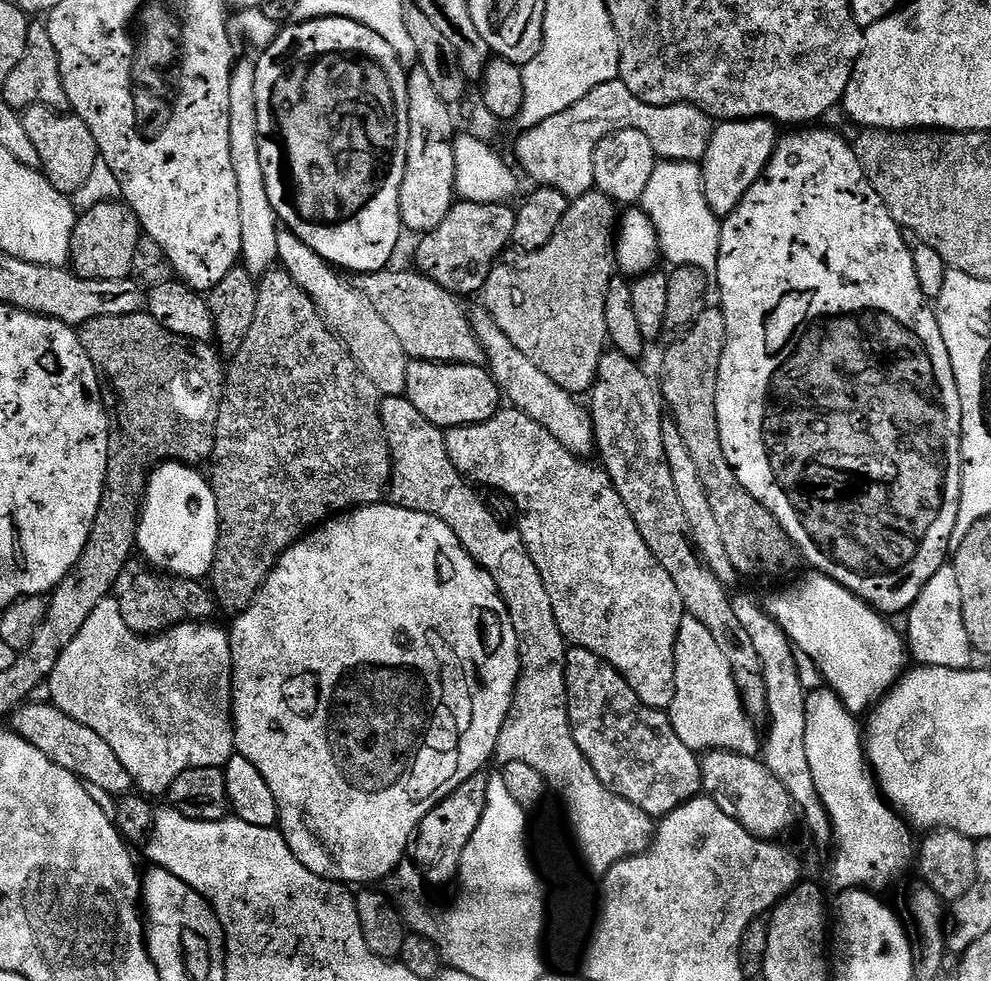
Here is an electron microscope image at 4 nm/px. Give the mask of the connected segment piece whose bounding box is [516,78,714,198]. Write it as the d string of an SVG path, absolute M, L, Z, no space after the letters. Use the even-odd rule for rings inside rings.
M617 78L590 90L582 102L574 102L574 106L562 110L562 114L554 114L554 118L546 118L546 122L521 131L516 140L516 156L525 174L537 180L537 185L556 188L564 196L575 198L593 191L594 150L610 134L627 128L638 130L650 138L661 161L694 164L703 161L713 127L710 117L699 112L694 105L650 106L630 94Z

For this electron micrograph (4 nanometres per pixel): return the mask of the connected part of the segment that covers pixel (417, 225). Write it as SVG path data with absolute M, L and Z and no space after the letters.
M413 67L407 73L407 84L408 148L403 155L400 222L407 231L409 228L410 231L416 232L415 234L427 234L442 226L442 218L450 214L457 199L451 107L438 98L426 70L422 67Z

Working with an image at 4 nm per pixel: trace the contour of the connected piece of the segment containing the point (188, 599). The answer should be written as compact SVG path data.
M130 562L122 570L114 589L114 598L122 610L122 618L130 630L145 638L169 632L180 624L208 622L218 612L216 597L201 581L185 580L171 574L161 574L147 563Z

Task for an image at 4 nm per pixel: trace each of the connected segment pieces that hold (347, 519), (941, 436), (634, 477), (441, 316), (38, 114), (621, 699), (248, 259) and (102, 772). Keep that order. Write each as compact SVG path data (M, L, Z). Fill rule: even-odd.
M391 502L379 504L368 504L364 508L353 508L341 515L333 516L332 519L324 521L323 524L312 529L305 535L304 539L297 540L291 548L284 551L283 556L276 562L276 569L266 578L266 582L260 588L260 593L252 599L252 604L244 612L235 617L236 620L230 627L230 639L232 642L232 723L234 725L234 748L239 755L245 756L266 778L270 790L276 799L276 805L280 807L280 819L278 821L279 831L283 832L284 840L294 850L298 862L306 866L316 876L323 880L334 880L343 882L345 885L364 884L360 886L372 886L375 880L384 880L388 875L395 873L405 863L404 851L409 851L416 835L416 829L420 823L440 805L447 796L452 796L457 790L477 774L476 771L489 759L493 759L498 734L508 717L508 711L512 705L512 695L516 692L516 683L520 677L520 635L516 633L514 622L508 613L508 607L500 599L496 584L492 581L489 572L477 564L469 552L464 549L462 542L438 518L430 514L422 514L414 510L406 510Z
M812 126L807 130L796 130L793 136L779 141L764 172L750 186L750 190L742 198L742 202L720 225L720 257L716 263L714 284L720 287L719 307L726 318L726 342L722 362L718 370L718 390L716 391L716 409L718 410L718 430L722 438L722 450L726 454L726 462L734 470L738 482L743 484L746 491L754 497L762 507L770 510L774 518L786 530L788 537L796 543L800 555L805 561L813 564L815 571L821 576L829 576L846 590L850 590L859 600L865 600L870 607L881 614L888 612L907 613L912 603L922 594L926 582L938 574L940 568L945 567L950 556L950 538L954 534L954 522L958 522L960 509L960 427L962 426L962 402L958 394L958 382L954 378L954 366L950 362L950 354L946 350L946 342L942 338L942 330L936 321L933 305L925 300L922 286L918 286L918 274L914 274L914 258L908 248L908 241L896 219L888 213L888 208L878 198L878 194L870 186L866 174L856 156L855 147L843 135L835 136L832 132L823 132L822 129Z
M615 350L600 359L596 382L590 393L590 415L592 428L596 431L598 456L600 452L599 463L612 479L612 485L618 490L622 502L626 502L626 510L630 510L630 518L634 518L634 526L638 526L646 546L650 546L654 558L666 566L666 574L674 578L674 586L682 598L685 613L698 618L698 622L702 622L702 626L714 634L718 650L726 654L726 662L730 662L745 709L753 717L763 712L765 715L762 674L751 633L742 626L742 622L738 622L733 597L728 597L729 589L714 578L692 545L686 514L682 514L678 493L674 491L674 478L664 460L666 416L662 411L662 396L654 380L636 364L639 363L633 357L623 356Z
M385 270L382 272L366 272L356 274L351 277L350 283L382 314L386 321L386 326L394 330L398 337L398 342L402 342L402 350L408 355L409 361L425 360L431 364L475 364L483 365L485 363L484 351L478 342L478 338L472 329L472 322L469 313L464 313L464 308L459 299L447 292L442 286L438 286L436 280L430 280L421 276L415 270L409 272L392 272Z
M43 104L23 109L22 119L26 134L30 134L30 139L38 150L40 168L50 186L54 186L54 190L58 190L66 198L75 196L82 182L90 178L90 170L94 170L98 159L94 134L90 134L86 122L79 120L75 114L65 114L54 108L46 108Z
M575 646L567 649L564 657L564 677L566 678L566 686L568 687L568 717L572 723L572 737L574 742L578 742L578 746L582 750L584 757L590 762L590 766L594 770L594 774L598 774L598 778L603 784L612 791L614 796L621 796L626 802L630 802L640 812L653 818L663 818L669 816L671 812L681 808L687 804L689 800L695 800L702 792L702 781L700 778L701 761L698 759L697 753L691 748L687 748L682 742L682 738L678 738L676 731L672 729L671 719L663 711L647 708L642 701L634 694L634 690L620 676L619 672L615 672L605 660L599 660L593 652L588 652L585 648Z
M244 60L231 70L230 96L230 162L238 182L238 218L242 222L242 264L253 276L259 278L277 263L278 221L276 211L270 206L266 194L266 178L262 178L262 160L258 158L258 116L254 98L255 63Z
M25 703L12 712L11 731L26 742L30 742L30 746L42 750L42 754L46 754L50 762L62 766L62 770L70 770L70 774L84 781L85 785L93 789L101 788L106 795L112 796L111 798L126 796L133 791L134 785L130 778L130 770L126 770L126 766L118 762L118 754L114 754L114 750L110 750L110 746L106 746L106 742L102 742L102 738L98 738L98 734L94 734L90 726L82 726L51 703L32 703Z

